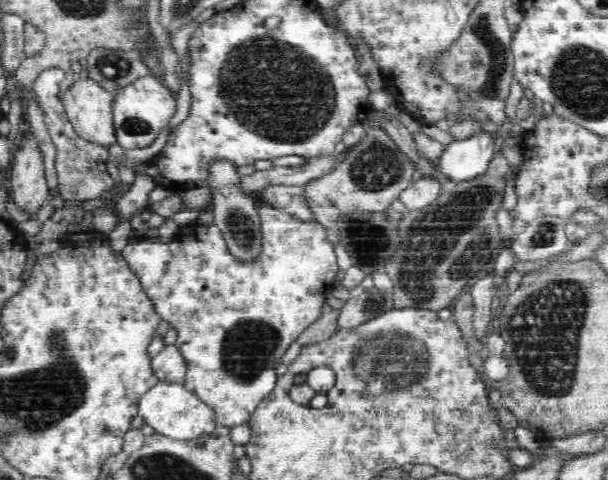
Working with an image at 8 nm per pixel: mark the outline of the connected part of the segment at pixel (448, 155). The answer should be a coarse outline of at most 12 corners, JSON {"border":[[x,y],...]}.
{"border":[[482,130],[448,144],[440,171],[454,183],[486,172],[496,135]]}

